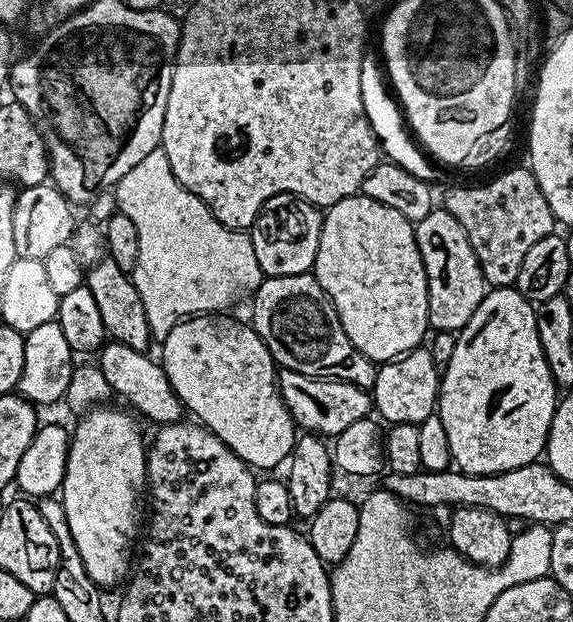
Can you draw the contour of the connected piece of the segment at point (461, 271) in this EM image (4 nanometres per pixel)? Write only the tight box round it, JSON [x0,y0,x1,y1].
[414,207,488,333]

